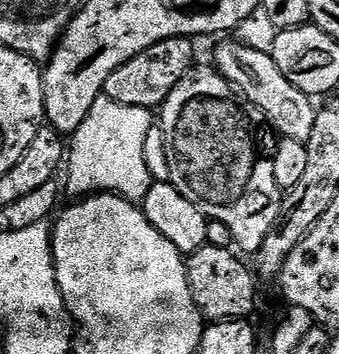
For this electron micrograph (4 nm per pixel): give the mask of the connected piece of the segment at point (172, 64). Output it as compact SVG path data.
M171 37L154 43L154 47L146 47L146 51L122 63L122 67L118 67L118 71L106 79L103 96L114 99L114 103L126 103L126 107L159 110L170 91L174 91L174 87L178 87L180 80L193 68L196 49L192 45L195 45L193 38Z

